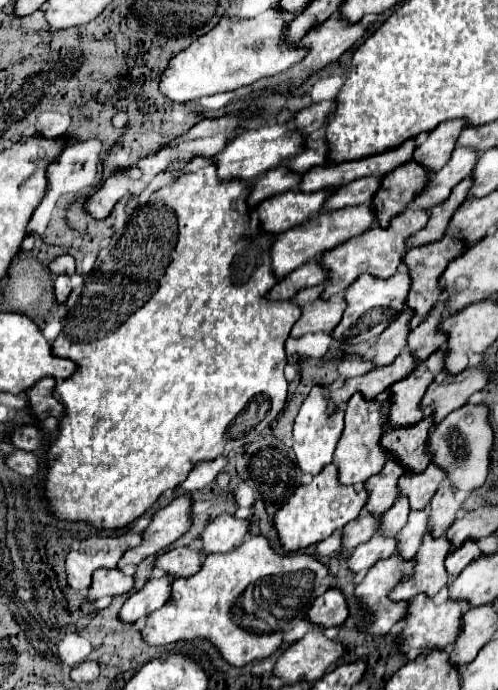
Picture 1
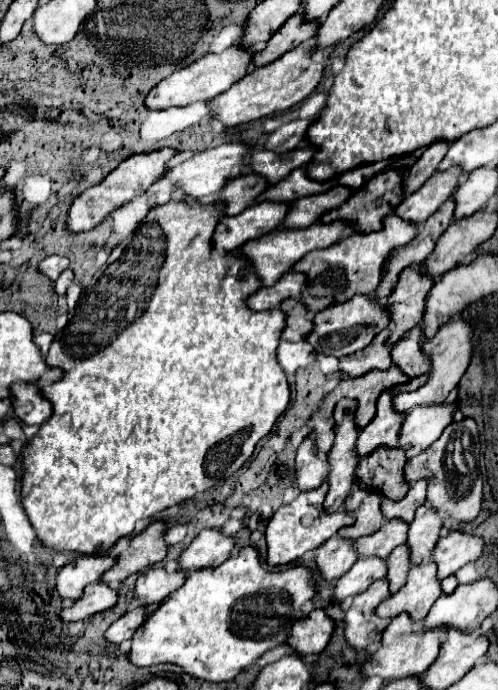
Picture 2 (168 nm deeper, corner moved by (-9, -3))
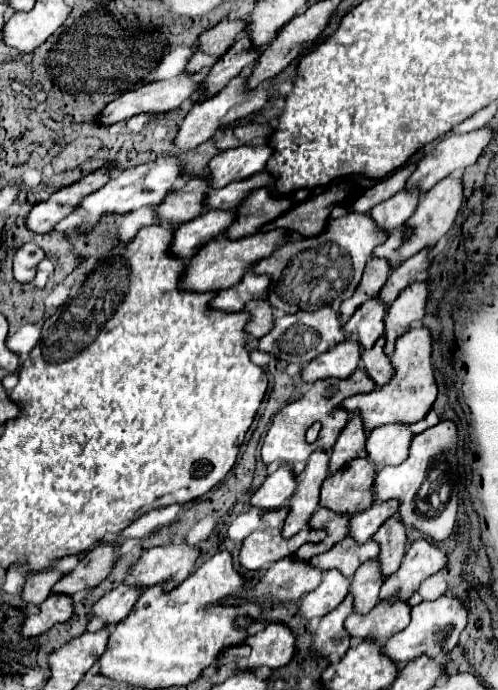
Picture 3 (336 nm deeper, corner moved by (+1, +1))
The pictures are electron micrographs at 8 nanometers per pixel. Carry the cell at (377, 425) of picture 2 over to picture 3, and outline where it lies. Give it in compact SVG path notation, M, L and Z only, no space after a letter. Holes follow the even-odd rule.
M354 412L332 448L330 472L346 466L352 458L366 458L366 436L368 432L362 428L362 418Z

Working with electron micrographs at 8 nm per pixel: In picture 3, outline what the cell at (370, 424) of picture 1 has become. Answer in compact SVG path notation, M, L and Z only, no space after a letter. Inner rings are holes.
M314 452L306 464L306 470L300 476L298 488L290 498L290 514L284 524L284 536L290 538L298 530L306 528L310 516L320 506L320 488L328 476L330 452Z

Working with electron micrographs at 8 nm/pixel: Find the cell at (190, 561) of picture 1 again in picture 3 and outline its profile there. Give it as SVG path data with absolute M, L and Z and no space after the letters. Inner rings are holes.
M120 584L118 588L114 588L112 592L104 594L96 606L90 610L90 618L100 616L106 620L108 626L118 624L122 618L128 616L130 608L134 608L134 600L138 600L142 592L138 592L138 588L130 588L130 584Z

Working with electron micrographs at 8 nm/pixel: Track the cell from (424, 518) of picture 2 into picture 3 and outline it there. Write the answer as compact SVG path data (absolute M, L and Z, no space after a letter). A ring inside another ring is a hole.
M392 516L390 520L386 520L386 524L382 524L382 528L372 536L372 540L376 540L382 548L378 554L382 574L390 576L400 568L402 556L406 554L406 542L408 542L406 526L398 516Z

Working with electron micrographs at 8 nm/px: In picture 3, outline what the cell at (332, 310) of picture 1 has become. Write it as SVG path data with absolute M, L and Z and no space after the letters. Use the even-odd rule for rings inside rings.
M252 300L246 304L246 310L252 314L250 324L246 324L246 332L254 338L262 338L270 332L274 324L274 308L268 300Z

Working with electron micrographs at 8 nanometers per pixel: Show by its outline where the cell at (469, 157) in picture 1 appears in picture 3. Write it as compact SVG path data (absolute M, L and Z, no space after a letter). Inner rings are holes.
M398 192L392 198L380 202L370 210L370 216L378 222L382 230L392 232L394 228L406 224L406 220L414 214L414 208L418 206L422 192Z

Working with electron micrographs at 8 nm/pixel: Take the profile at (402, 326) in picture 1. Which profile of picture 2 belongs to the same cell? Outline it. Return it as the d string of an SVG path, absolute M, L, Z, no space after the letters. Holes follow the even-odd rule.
M388 328L380 334L376 334L372 344L368 344L368 348L354 352L352 356L344 356L338 362L338 370L350 378L358 378L358 376L364 376L366 372L370 372L372 368L378 368L378 370L390 368L392 360L388 360L388 348L384 348L386 338L388 338Z

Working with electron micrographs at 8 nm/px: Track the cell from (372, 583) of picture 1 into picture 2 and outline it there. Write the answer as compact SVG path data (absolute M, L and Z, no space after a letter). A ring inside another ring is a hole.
M376 580L368 590L354 596L350 612L344 614L344 638L356 650L366 650L368 646L376 646L380 642L382 630L390 624L390 620L382 620L374 614L374 608L390 598L388 580Z

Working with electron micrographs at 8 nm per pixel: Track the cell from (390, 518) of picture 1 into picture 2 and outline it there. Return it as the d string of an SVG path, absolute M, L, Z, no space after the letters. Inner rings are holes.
M392 520L392 522L384 522L382 528L378 532L374 532L372 536L364 536L358 538L354 542L354 550L358 552L358 556L378 556L378 558L386 558L396 546L404 544L404 532L406 532L408 524L402 520Z

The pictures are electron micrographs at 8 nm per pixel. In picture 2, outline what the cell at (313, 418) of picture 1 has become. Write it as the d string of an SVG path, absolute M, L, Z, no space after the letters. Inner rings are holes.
M304 440L296 454L296 488L300 492L316 490L328 476L328 458L312 452L312 440Z

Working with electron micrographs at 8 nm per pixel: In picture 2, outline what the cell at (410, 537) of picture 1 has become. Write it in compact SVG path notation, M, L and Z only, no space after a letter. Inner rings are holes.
M406 544L392 550L392 554L386 558L388 564L388 572L386 572L386 580L390 584L390 592L396 594L408 578L408 570L410 570L410 560L408 560L408 548Z

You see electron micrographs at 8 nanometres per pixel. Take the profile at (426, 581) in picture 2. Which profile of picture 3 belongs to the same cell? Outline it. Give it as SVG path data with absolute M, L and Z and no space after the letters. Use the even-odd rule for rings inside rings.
M400 598L380 600L368 614L354 612L346 620L346 630L354 642L374 638L384 644L392 634L404 630L410 624L410 604Z

